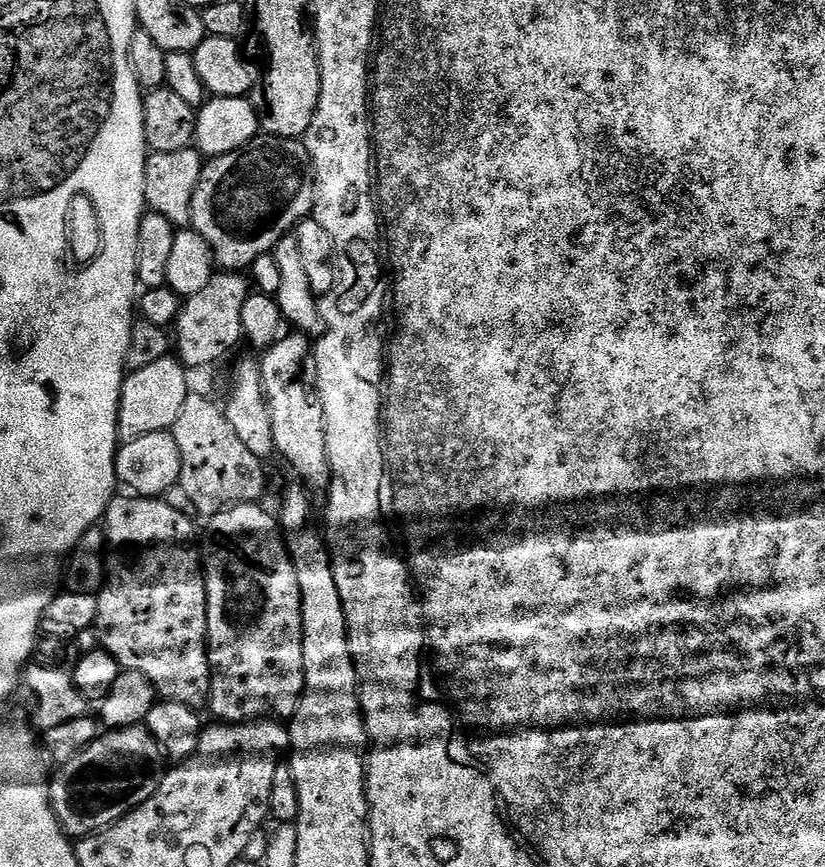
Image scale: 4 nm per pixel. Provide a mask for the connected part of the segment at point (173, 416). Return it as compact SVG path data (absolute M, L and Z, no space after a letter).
M169 354L158 358L158 362L150 362L150 366L142 366L137 372L129 371L124 378L120 409L118 410L118 436L127 442L134 438L142 438L146 434L167 432L178 422L178 414L182 414L182 406L186 406L186 398L190 395L188 376L183 364L175 355Z

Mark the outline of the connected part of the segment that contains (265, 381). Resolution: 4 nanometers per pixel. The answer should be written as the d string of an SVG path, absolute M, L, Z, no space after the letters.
M298 330L289 331L263 349L259 357L262 386L270 410L270 426L274 426L274 446L279 455L284 455L289 466L305 489L327 489L330 483L328 455L326 454L326 430L322 418L322 402L316 381L310 371L313 345Z

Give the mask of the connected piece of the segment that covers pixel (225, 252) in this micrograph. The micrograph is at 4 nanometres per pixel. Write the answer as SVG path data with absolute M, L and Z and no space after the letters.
M257 135L246 147L225 156L209 159L202 178L194 190L191 227L212 248L212 259L221 269L243 273L251 269L259 256L267 256L284 236L289 235L301 220L313 215L316 207L316 181L312 159L303 139Z

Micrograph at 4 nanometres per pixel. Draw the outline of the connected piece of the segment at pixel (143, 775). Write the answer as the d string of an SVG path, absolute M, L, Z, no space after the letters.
M131 724L129 728L113 728L105 731L82 754L70 758L70 762L59 765L57 776L50 780L52 808L56 812L56 821L65 833L72 838L83 838L102 832L128 812L142 806L158 790L164 779L166 757L160 750L160 744L152 737L152 731L144 724Z

